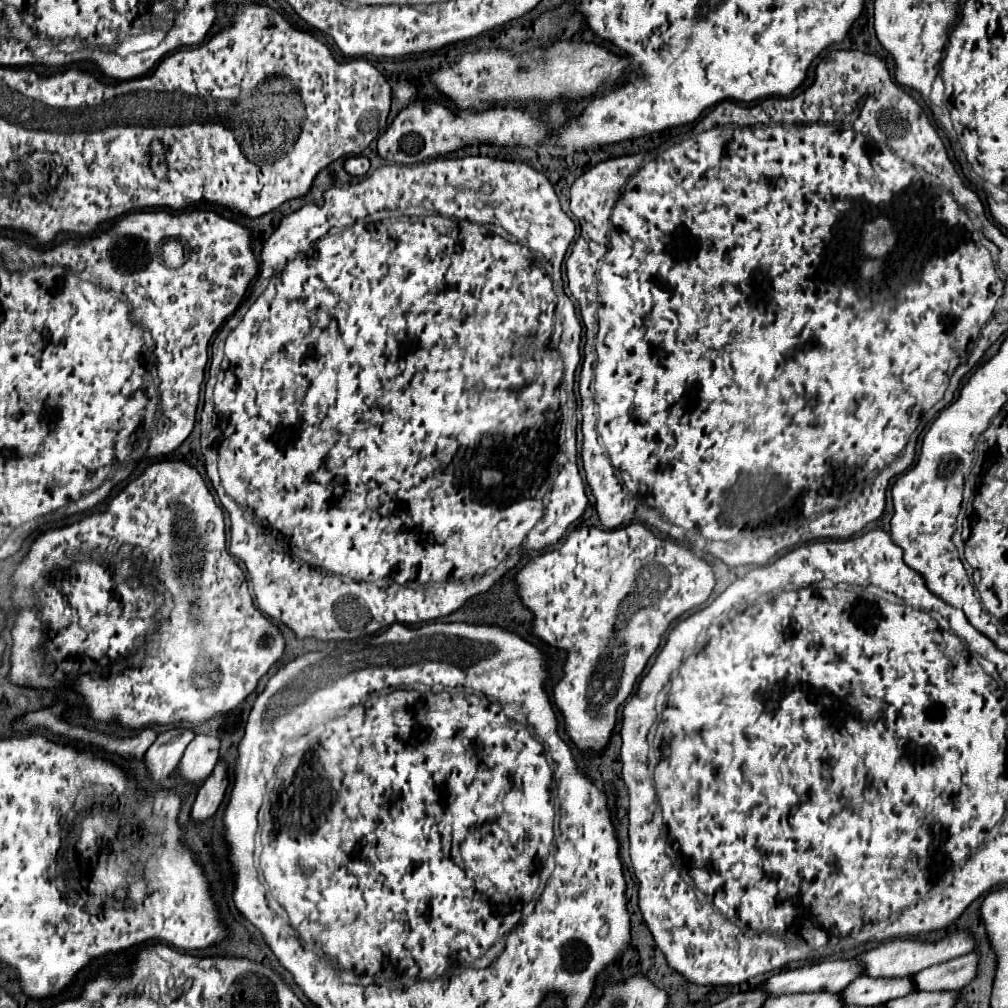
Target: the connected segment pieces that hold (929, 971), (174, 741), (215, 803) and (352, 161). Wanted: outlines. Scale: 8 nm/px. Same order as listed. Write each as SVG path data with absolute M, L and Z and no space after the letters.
M971 952L971 954L965 954L965 956L959 956L959 958L947 960L943 964L921 970L915 976L915 982L919 984L917 990L961 990L977 978L977 972L979 972L979 954Z
M171 728L157 736L157 740L151 744L151 748L145 754L147 768L155 782L161 782L169 776L169 772L179 764L189 740L195 738L195 732L191 728Z
M219 760L215 770L211 772L211 776L205 780L205 784L197 792L197 800L195 800L193 810L191 810L193 822L203 822L203 820L207 820L209 816L215 814L215 810L219 808L219 804L225 796L227 784L229 784L227 764L223 760Z
M351 156L345 160L345 170L351 176L363 176L369 170L369 160L365 156Z

